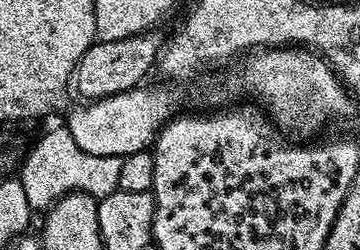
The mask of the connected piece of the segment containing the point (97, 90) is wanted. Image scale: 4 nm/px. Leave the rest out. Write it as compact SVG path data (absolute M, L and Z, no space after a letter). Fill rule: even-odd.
M151 29L145 31L142 35L133 35L132 37L124 37L120 41L94 41L90 48L83 50L79 54L76 64L76 87L78 83L78 91L83 95L83 100L93 101L103 99L104 97L112 97L116 93L124 93L132 90L133 87L139 86L143 82L142 79L149 71L155 70L158 57L162 53L164 46L163 36L158 36L157 30Z

